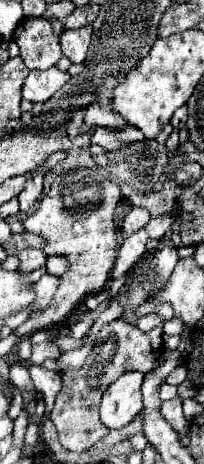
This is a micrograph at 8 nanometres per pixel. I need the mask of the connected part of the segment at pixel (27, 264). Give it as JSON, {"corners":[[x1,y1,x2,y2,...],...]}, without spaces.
{"corners":[[22,249,16,253,16,257,20,261,18,271,22,271,22,273,30,273,30,271,46,265,46,255,40,249]]}

